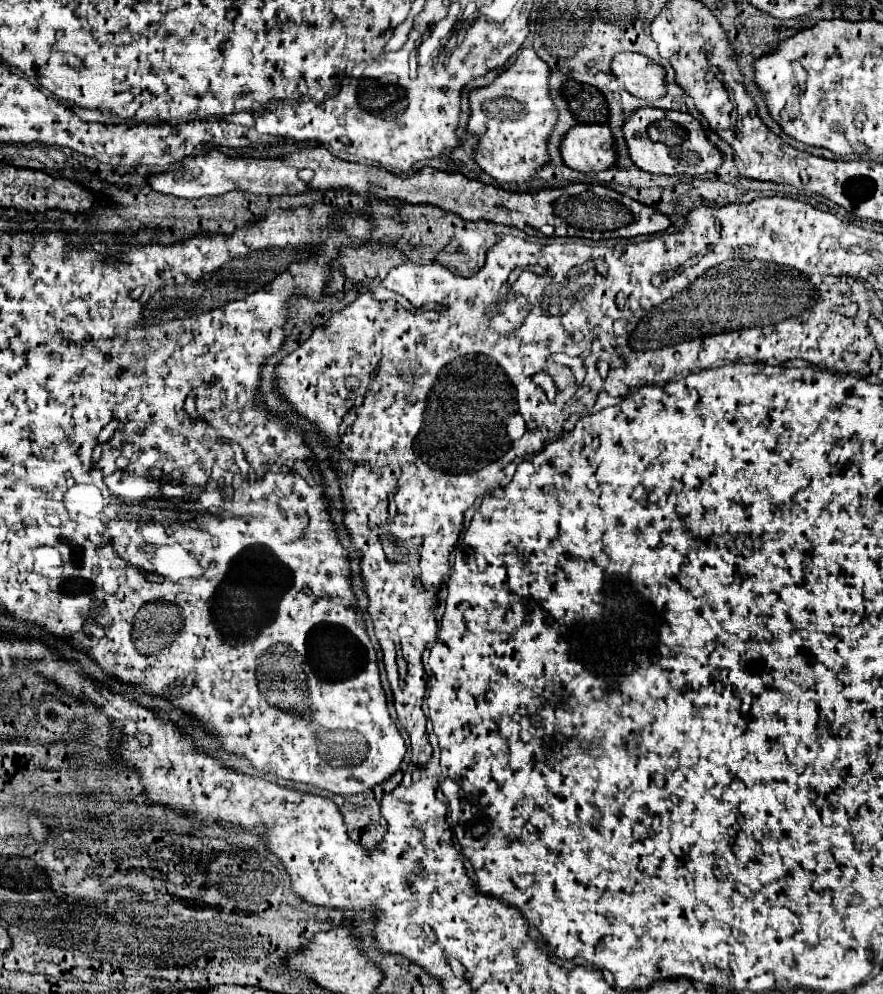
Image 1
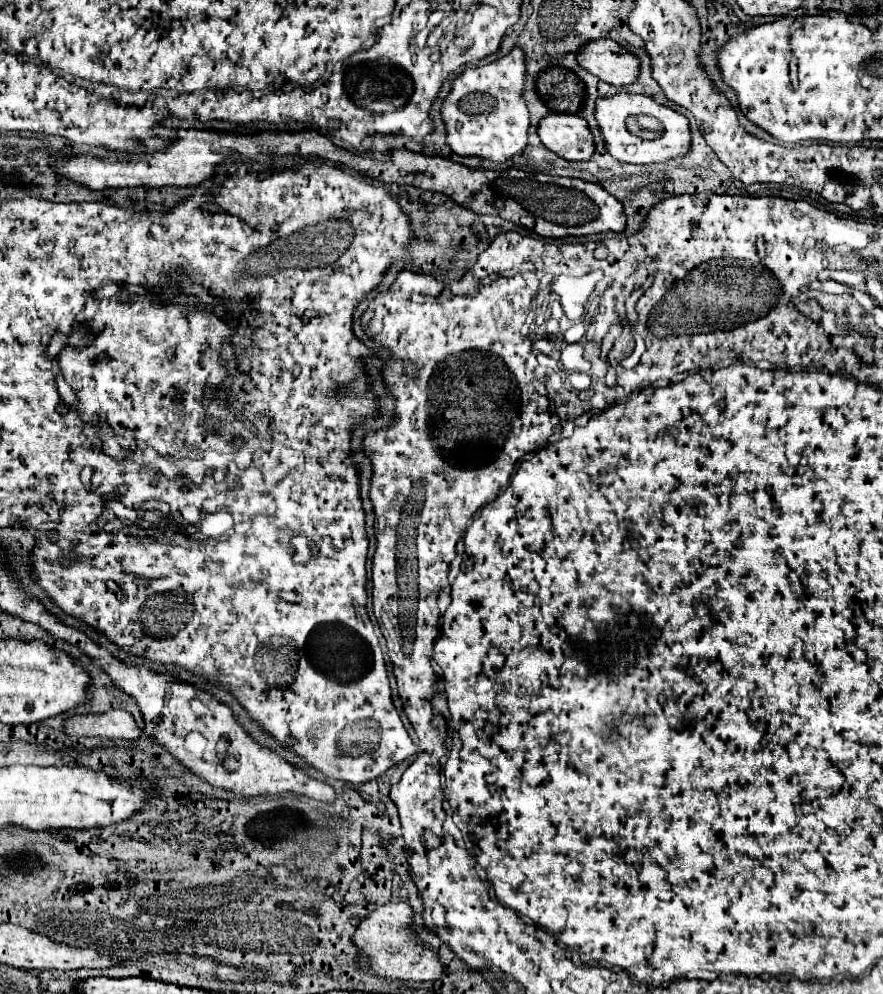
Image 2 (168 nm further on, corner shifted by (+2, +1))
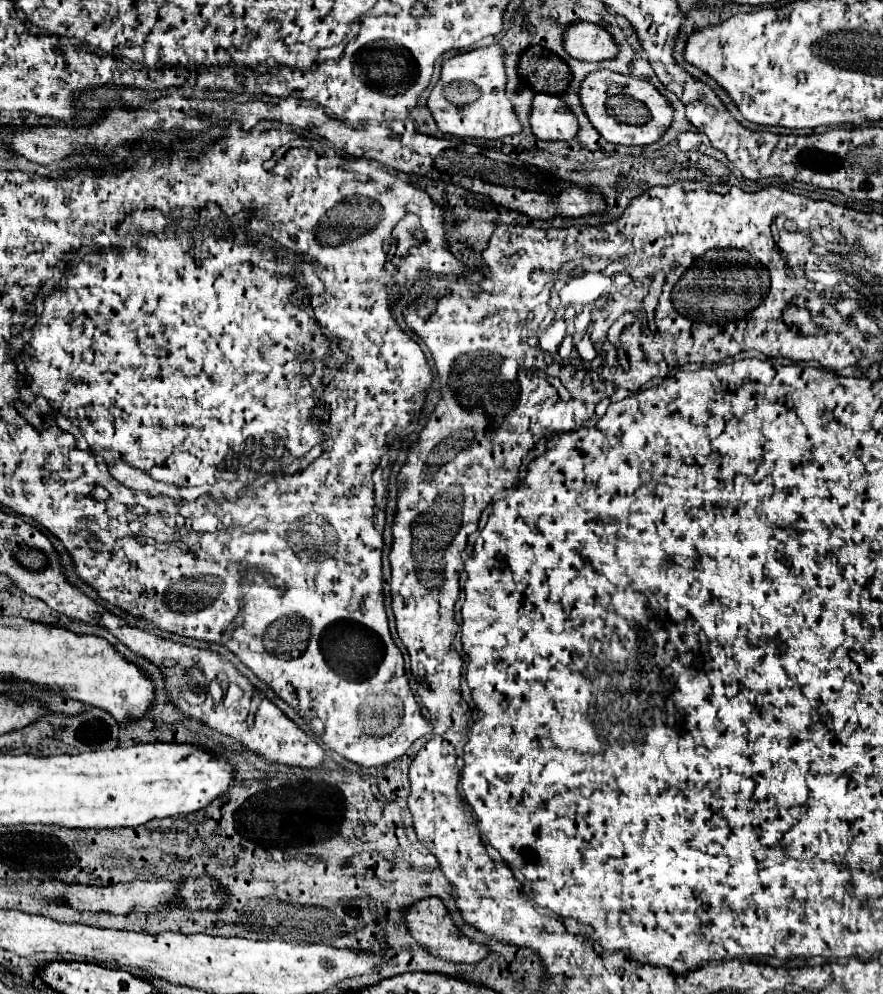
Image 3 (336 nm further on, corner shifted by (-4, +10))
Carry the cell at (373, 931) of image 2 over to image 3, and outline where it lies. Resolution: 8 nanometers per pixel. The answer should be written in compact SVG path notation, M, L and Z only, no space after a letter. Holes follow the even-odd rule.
M427 897L415 905L409 907L409 911L405 913L407 919L407 927L411 931L411 935L425 947L429 947L431 953L437 953L437 957L453 961L453 963L477 963L481 959L485 959L489 955L489 949L481 943L473 943L467 937L463 937L459 933L459 929L455 927L449 909L445 907L441 897Z

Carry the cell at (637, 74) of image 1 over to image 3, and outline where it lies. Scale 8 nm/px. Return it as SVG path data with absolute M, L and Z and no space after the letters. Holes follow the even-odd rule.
M589 21L571 23L563 35L563 47L579 61L603 61L617 53L613 37L601 25Z

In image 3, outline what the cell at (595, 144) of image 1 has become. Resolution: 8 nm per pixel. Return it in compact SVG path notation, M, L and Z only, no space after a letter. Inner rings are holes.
M537 93L531 107L531 131L543 141L563 141L577 133L577 119L559 97Z

